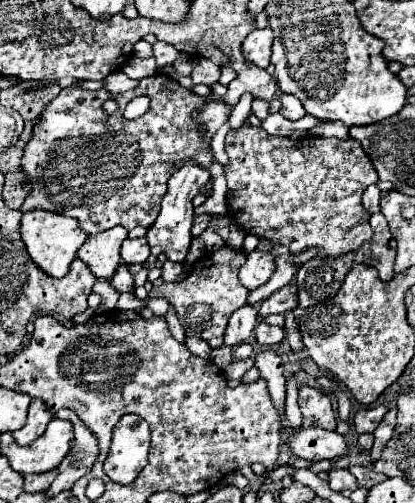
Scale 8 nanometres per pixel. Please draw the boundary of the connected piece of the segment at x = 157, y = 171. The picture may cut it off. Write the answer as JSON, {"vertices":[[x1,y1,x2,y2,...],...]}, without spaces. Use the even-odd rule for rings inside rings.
{"vertices":[[165,73,143,79,137,89,117,95,105,89,63,89,45,107,33,127,33,137,23,149,21,169,31,181,31,191,21,211,45,209,73,217,87,235,97,235,115,225,127,231,137,225,151,227,173,171,187,161,205,169,211,167,211,139,225,119,225,103,205,101],[141,95,151,101,147,113,133,121,123,119,127,103],[107,99,117,101,117,111,113,115,107,115,103,109],[195,109,201,109,197,117,191,115],[201,125,205,127,205,135,199,133]]}

